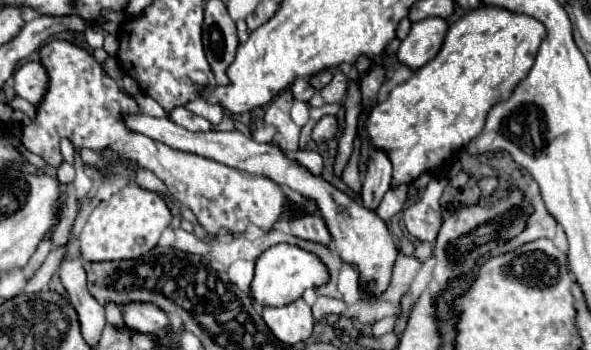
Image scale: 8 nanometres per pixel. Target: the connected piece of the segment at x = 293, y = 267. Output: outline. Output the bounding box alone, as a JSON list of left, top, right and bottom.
[250,244,328,306]

